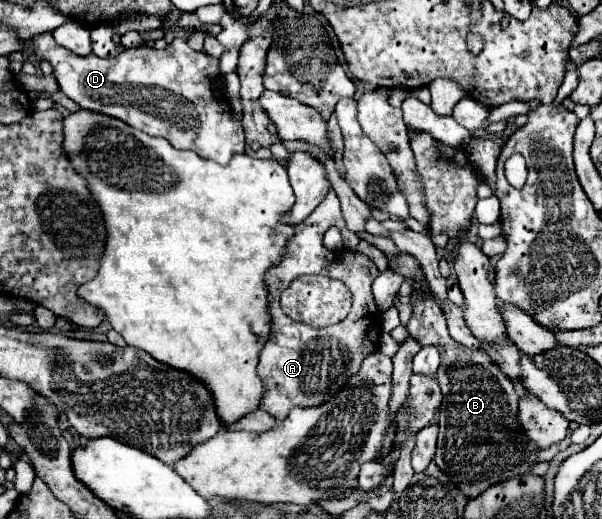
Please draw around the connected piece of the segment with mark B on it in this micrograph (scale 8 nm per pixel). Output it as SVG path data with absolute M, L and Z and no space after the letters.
M413 283L411 305L413 315L407 323L409 335L423 347L435 345L441 353L437 381L445 397L439 407L437 467L451 477L451 483L465 493L467 499L479 497L495 483L531 473L533 465L539 463L535 455L539 447L529 441L519 441L525 439L525 433L517 423L519 395L513 389L513 383L509 383L501 369L493 369L487 355L479 353L477 357L473 349L451 339L441 307L433 303L433 299L425 299L425 287L421 287L421 283Z

